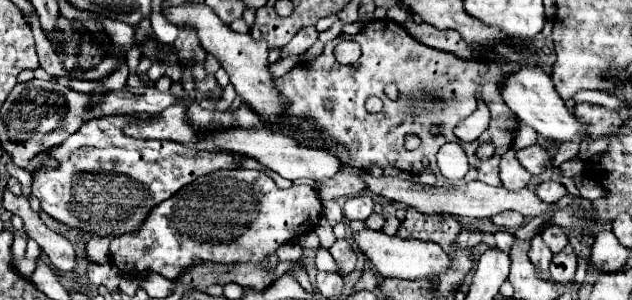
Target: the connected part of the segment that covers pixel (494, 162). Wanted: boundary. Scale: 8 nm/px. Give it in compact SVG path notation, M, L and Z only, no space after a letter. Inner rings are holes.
M374 19L362 27L360 33L352 35L352 39L362 47L362 57L354 65L340 65L334 59L334 47L338 41L342 41L344 35L336 37L334 41L324 45L324 53L312 61L302 63L302 67L294 67L288 75L278 79L278 89L282 97L290 99L294 103L292 113L296 119L302 113L308 113L314 117L314 121L320 125L326 135L334 137L336 143L330 147L342 161L350 163L352 167L358 169L368 169L372 163L386 167L394 165L400 171L406 173L418 173L422 171L422 157L426 157L440 181L444 181L440 169L436 167L436 153L442 147L442 143L454 141L464 147L468 161L470 161L470 171L466 173L464 181L482 181L488 185L500 185L498 177L498 161L500 155L506 153L512 145L514 133L518 129L518 119L516 115L504 105L500 97L500 81L504 79L506 73L518 69L518 65L536 65L538 53L530 53L528 59L524 61L522 55L518 55L514 49L500 47L496 51L494 61L462 61L450 53L436 51L432 47L426 47L418 43L414 37L406 33L406 29L392 19ZM386 83L396 83L398 85L398 99L390 101L384 95ZM476 91L480 93L480 99L490 107L490 127L482 135L480 141L492 141L496 145L496 155L490 159L478 159L476 157L476 147L480 141L474 143L462 143L454 135L454 127L458 121L470 117L476 107L478 107L478 97ZM376 95L382 99L384 107L380 113L370 115L364 109L364 101ZM330 99L334 103L332 111L326 111L322 103ZM432 123L440 123L444 135L432 135L430 127ZM406 133L416 133L422 139L420 149L416 151L406 151L404 149L404 135Z

